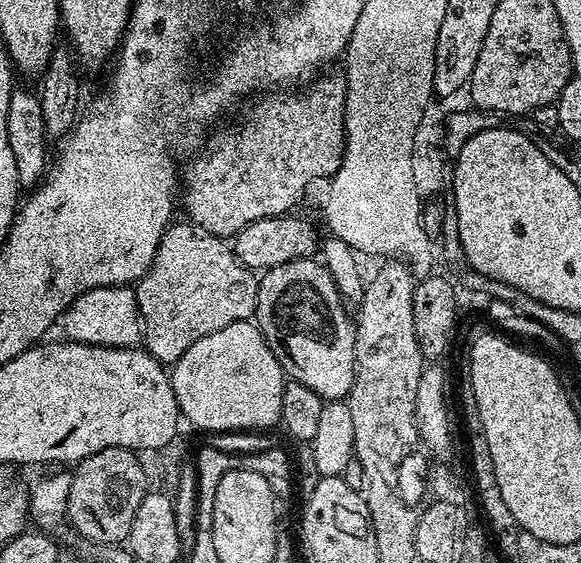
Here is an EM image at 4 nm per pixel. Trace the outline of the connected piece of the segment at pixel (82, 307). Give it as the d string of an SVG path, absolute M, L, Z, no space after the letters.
M127 286L93 288L79 296L63 315L64 337L71 342L111 348L137 348L142 345L141 314L137 310L137 295Z

